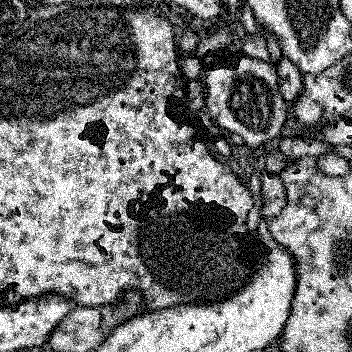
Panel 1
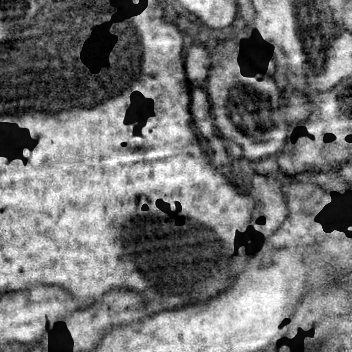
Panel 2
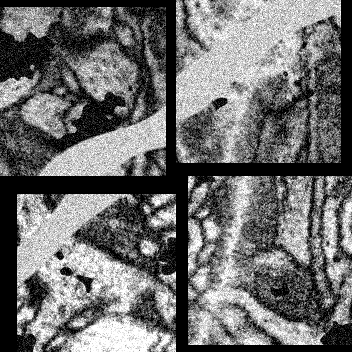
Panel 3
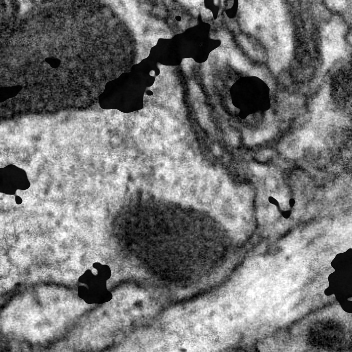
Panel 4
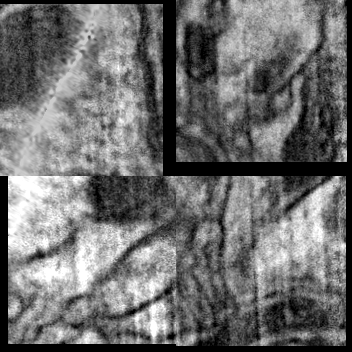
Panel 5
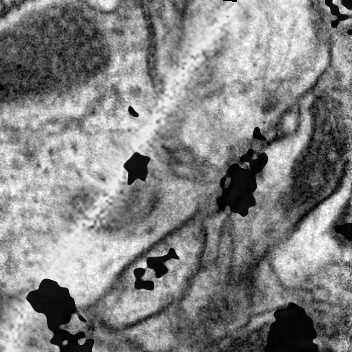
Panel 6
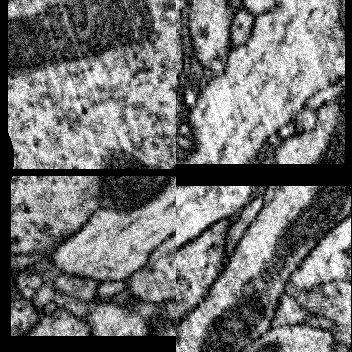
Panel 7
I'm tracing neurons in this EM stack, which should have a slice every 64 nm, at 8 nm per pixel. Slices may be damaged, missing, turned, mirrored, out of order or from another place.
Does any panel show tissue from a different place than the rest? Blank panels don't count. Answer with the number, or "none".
3

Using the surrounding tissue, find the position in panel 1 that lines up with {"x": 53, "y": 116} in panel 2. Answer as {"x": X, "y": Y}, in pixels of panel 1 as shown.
{"x": 50, "y": 117}

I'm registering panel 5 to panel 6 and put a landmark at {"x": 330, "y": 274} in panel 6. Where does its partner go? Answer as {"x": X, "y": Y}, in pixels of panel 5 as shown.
{"x": 319, "y": 263}

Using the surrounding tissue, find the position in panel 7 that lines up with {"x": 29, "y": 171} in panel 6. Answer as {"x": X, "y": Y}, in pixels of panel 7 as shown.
{"x": 72, "y": 139}

